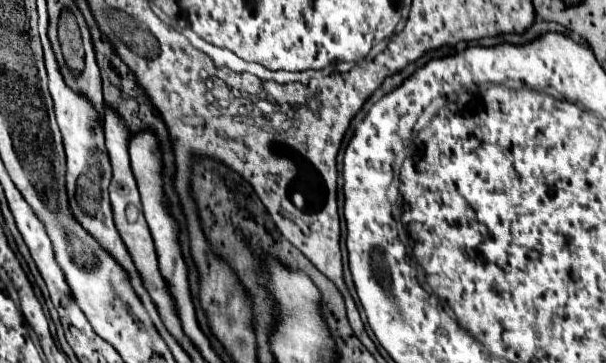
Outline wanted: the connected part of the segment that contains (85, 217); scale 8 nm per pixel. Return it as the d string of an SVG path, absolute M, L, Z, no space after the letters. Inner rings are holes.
M47 39L47 43L41 41L41 45L43 45L43 49L47 49L45 67L49 71L49 89L53 95L57 123L61 125L61 131L63 131L63 147L67 147L67 189L69 189L71 209L77 215L77 223L81 223L85 227L85 231L89 231L89 235L93 235L109 251L109 255L113 255L113 259L117 259L117 263L121 263L121 267L125 267L125 271L129 271L129 283L133 283L133 291L137 291L137 297L141 301L151 301L151 297L147 297L147 291L141 285L139 273L137 273L125 245L121 243L121 237L119 237L113 217L111 217L113 213L111 213L109 191L107 191L109 181L111 181L111 163L109 163L109 155L105 149L105 135L103 135L99 117L85 97L73 93L65 85L59 65L55 63L49 39ZM95 147L99 147L99 149L95 149Z

